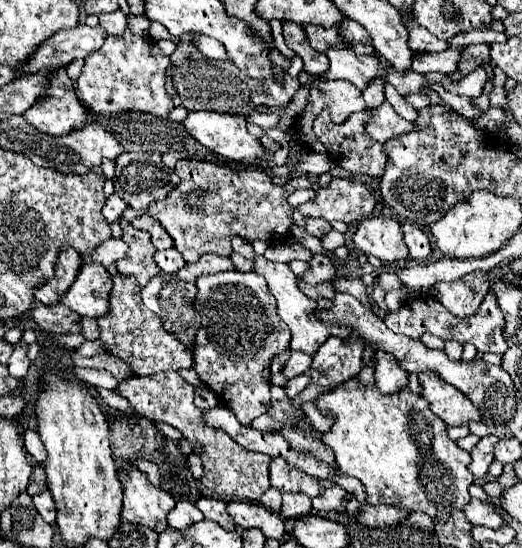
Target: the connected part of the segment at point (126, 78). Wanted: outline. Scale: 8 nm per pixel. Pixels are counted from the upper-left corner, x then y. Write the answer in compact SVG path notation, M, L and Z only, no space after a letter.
M131 32L123 36L107 34L103 48L91 54L83 64L83 72L77 78L77 96L99 116L117 116L119 110L139 110L151 112L157 118L169 118L169 112L175 108L173 98L165 90L169 66L169 56L161 52L153 38L135 36Z

